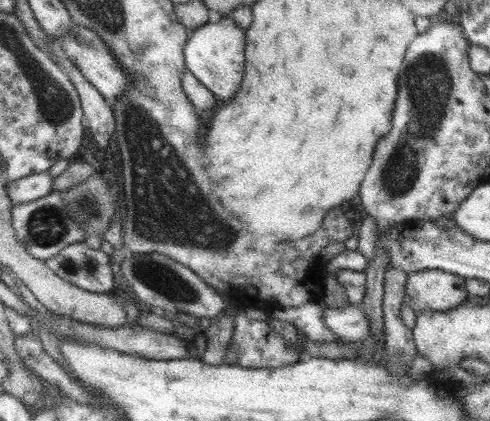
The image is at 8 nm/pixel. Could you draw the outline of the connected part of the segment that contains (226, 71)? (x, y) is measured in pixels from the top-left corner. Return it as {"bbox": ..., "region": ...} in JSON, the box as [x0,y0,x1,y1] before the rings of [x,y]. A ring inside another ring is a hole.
{"bbox":[183,17,245,102],"region":[[[231,17],[206,23],[190,31],[183,48],[187,69],[217,98],[230,102],[240,90],[245,75],[245,30]]]}

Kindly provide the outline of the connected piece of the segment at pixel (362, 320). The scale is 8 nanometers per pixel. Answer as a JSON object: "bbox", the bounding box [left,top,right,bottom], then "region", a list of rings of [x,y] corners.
{"bbox":[322,304,369,343],"region":[[[357,304],[346,307],[326,307],[322,313],[325,325],[338,340],[344,343],[358,343],[369,339],[369,322],[363,308]]]}

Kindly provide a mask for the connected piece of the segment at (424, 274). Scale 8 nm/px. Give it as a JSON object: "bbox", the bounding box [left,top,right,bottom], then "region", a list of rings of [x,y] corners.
{"bbox":[405,269,470,313],"region":[[[439,269],[412,272],[405,288],[405,303],[416,313],[456,308],[470,299],[464,280]]]}

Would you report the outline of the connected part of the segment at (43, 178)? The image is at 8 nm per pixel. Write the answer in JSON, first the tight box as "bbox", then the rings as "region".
{"bbox":[6,171,53,205],"region":[[[48,171],[24,176],[17,181],[6,183],[6,192],[12,205],[20,205],[38,200],[51,192],[53,177]]]}

